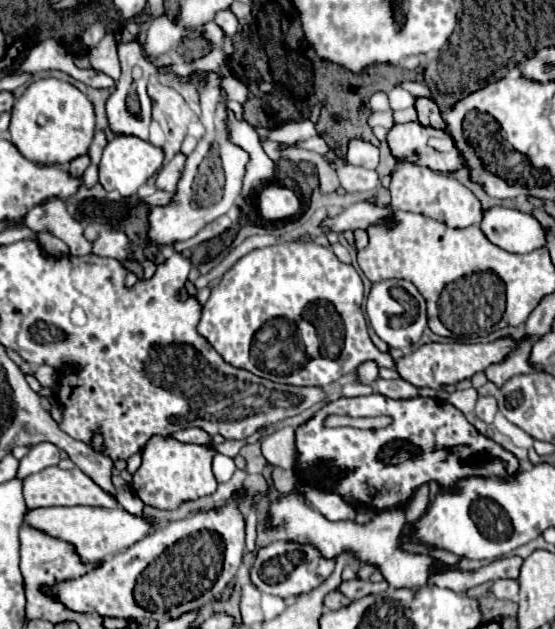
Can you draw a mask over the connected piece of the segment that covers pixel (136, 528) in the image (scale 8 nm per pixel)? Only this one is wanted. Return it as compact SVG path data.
M74 506L74 508L38 508L34 512L26 512L26 522L58 540L70 542L78 548L80 562L82 564L98 564L118 552L124 552L134 542L142 540L150 528L154 526L150 518L136 516L126 512L122 506L108 510L108 508L86 508L86 506Z

